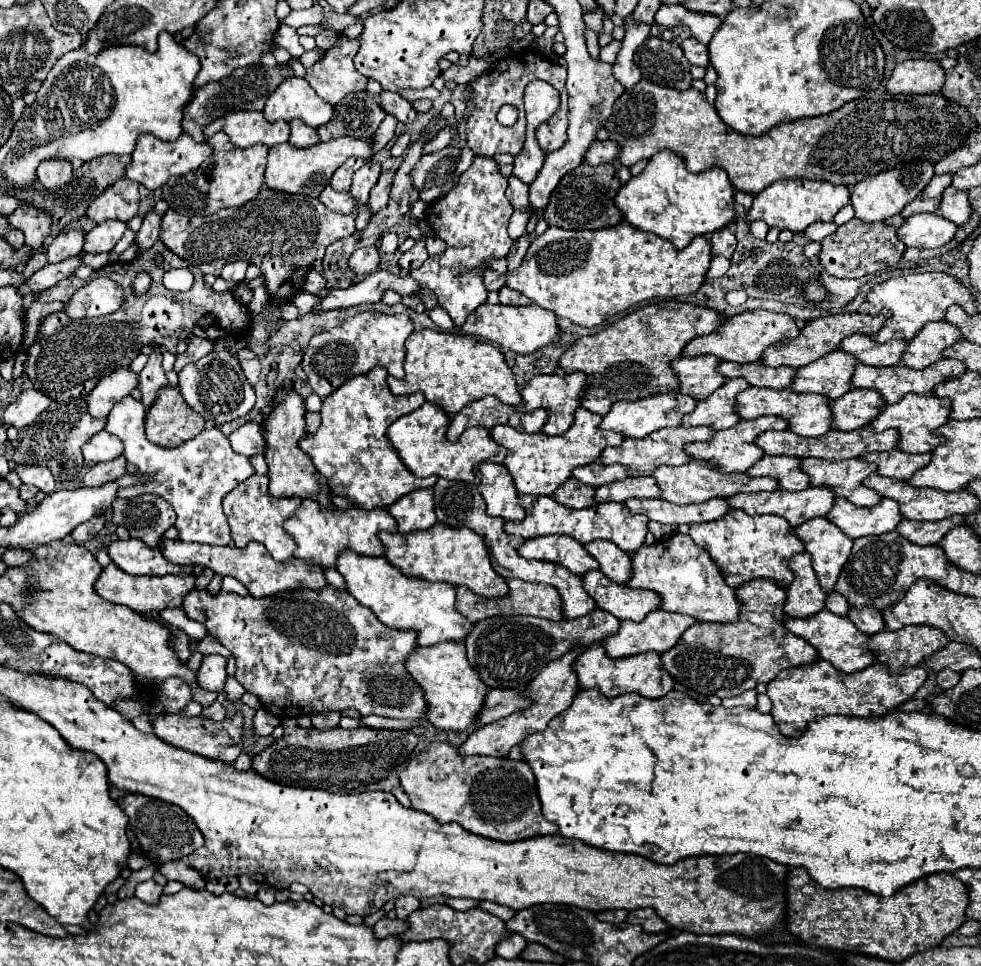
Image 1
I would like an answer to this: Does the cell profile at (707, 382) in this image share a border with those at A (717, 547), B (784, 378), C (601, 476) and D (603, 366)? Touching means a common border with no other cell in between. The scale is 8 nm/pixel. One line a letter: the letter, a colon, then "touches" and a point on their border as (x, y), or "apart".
A: apart
B: touches (719, 371)
C: apart
D: touches (674, 372)

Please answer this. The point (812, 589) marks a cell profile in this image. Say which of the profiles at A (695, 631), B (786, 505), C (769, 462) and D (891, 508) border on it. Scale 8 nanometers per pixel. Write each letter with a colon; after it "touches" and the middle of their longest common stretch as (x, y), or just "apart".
A: touches (784, 603)
B: apart
C: apart
D: apart

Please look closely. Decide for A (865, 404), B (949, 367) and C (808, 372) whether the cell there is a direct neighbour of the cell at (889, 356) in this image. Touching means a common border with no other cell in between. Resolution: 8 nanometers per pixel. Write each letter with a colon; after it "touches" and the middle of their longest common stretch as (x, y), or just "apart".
A: apart
B: touches (877, 366)
C: touches (849, 354)

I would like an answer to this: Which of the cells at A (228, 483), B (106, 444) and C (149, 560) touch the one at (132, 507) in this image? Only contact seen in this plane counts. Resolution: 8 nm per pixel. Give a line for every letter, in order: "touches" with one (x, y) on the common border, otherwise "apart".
A: touches (156, 495)
B: apart
C: touches (143, 542)

